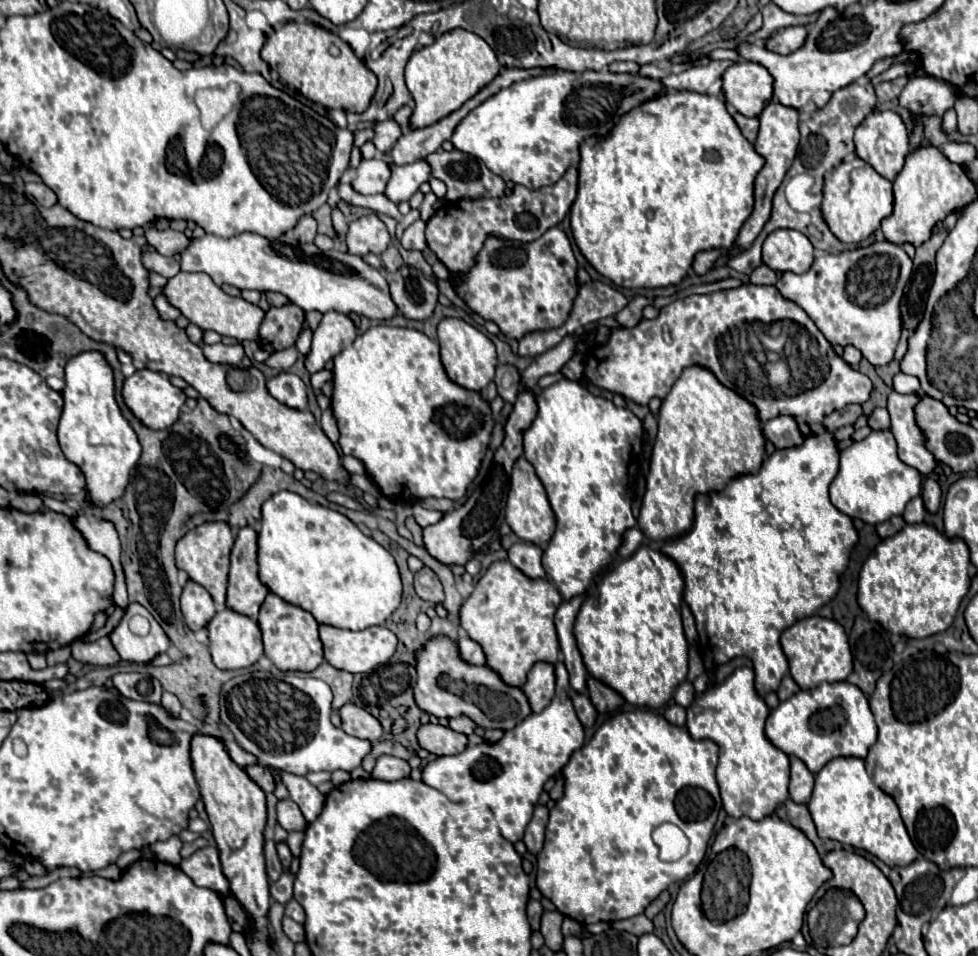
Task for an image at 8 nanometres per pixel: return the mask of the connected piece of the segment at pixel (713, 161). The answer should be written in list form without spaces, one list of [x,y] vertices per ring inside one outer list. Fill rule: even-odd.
[[[689,90],[681,92],[665,92],[663,96],[641,104],[639,108],[625,114],[619,124],[601,140],[589,142],[589,138],[581,144],[581,164],[579,164],[579,192],[571,206],[571,232],[573,240],[579,246],[581,254],[587,258],[587,262],[607,280],[611,280],[615,286],[621,288],[667,288],[679,284],[687,270],[693,264],[693,258],[697,252],[703,250],[729,250],[739,234],[739,228],[749,218],[753,210],[753,182],[759,170],[763,168],[765,160],[755,152],[755,148],[745,140],[745,136],[739,132],[739,126],[731,118],[731,114],[725,110],[725,102],[721,102],[715,96],[697,94]]]

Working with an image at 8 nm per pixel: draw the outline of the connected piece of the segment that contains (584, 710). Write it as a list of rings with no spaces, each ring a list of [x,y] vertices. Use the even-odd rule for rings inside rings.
[[[573,694],[573,706],[575,706],[575,712],[577,712],[581,724],[585,728],[591,728],[597,720],[597,710],[593,708],[591,700],[585,694]]]

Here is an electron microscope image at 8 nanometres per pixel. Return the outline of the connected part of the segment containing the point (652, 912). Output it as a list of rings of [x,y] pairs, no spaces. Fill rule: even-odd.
[[[663,892],[659,898],[655,898],[649,906],[647,906],[647,910],[645,910],[645,916],[647,918],[655,918],[663,908],[665,908],[665,904],[667,904],[667,900],[669,900],[669,892]]]

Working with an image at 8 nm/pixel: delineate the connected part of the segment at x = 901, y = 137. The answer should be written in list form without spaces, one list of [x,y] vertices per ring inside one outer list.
[[[871,112],[855,130],[855,150],[861,160],[869,162],[883,178],[893,182],[909,154],[909,132],[895,112]]]

